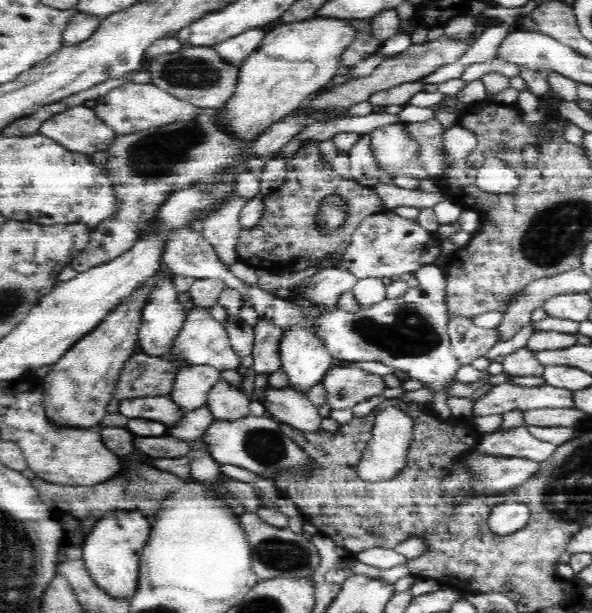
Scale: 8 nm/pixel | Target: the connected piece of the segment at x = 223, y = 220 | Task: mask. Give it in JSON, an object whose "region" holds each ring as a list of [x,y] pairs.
{"region":[[[235,196],[221,207],[213,211],[198,228],[201,235],[214,248],[219,260],[227,266],[233,266],[241,261],[234,246],[241,233],[239,214],[249,201],[247,197]]]}

